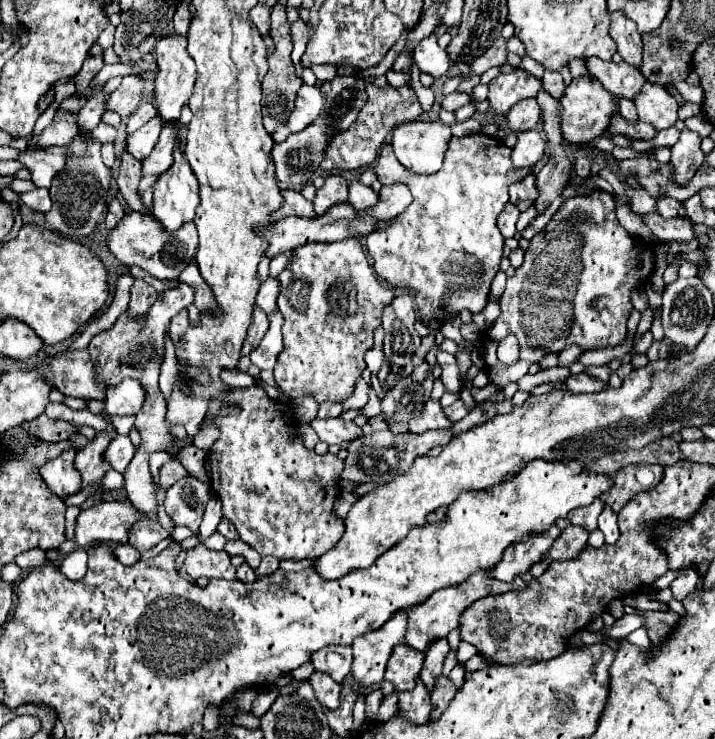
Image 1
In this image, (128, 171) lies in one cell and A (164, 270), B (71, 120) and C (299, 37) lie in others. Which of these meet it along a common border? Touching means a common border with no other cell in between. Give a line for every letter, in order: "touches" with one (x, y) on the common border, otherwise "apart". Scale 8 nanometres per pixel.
A: touches (141, 212)
B: apart
C: apart

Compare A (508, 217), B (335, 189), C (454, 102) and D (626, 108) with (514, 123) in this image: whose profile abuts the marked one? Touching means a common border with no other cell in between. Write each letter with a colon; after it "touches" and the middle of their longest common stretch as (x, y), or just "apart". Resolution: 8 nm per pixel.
A: apart
B: apart
C: apart
D: apart

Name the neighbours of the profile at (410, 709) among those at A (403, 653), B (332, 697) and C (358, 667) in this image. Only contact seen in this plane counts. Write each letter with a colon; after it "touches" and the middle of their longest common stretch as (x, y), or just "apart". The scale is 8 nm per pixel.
A: touches (411, 689)
B: apart
C: apart

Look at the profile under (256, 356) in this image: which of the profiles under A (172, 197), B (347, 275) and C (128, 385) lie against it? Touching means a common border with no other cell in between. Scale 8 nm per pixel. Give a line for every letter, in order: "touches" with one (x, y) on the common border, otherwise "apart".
A: apart
B: touches (282, 337)
C: apart

